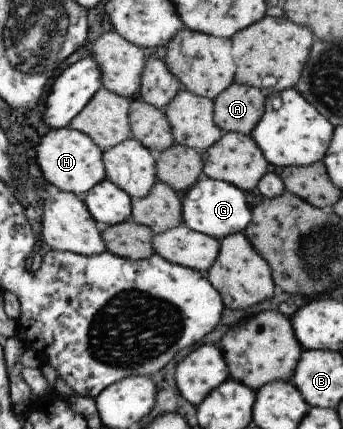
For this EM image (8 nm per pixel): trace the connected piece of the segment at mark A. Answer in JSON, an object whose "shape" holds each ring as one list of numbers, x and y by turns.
{"shape":[[233,82,214,98,216,123,225,133,233,131,242,135,250,134,265,108,266,99,269,99,268,95,262,90]]}

